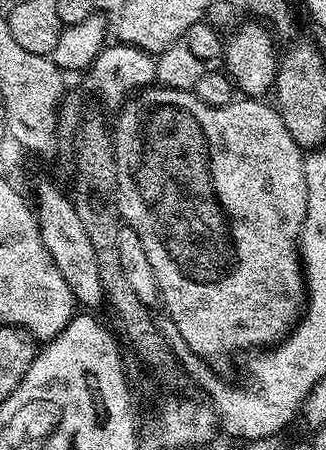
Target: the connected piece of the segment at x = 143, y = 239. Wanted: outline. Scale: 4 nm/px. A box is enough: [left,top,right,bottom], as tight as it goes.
[112,87,308,363]

